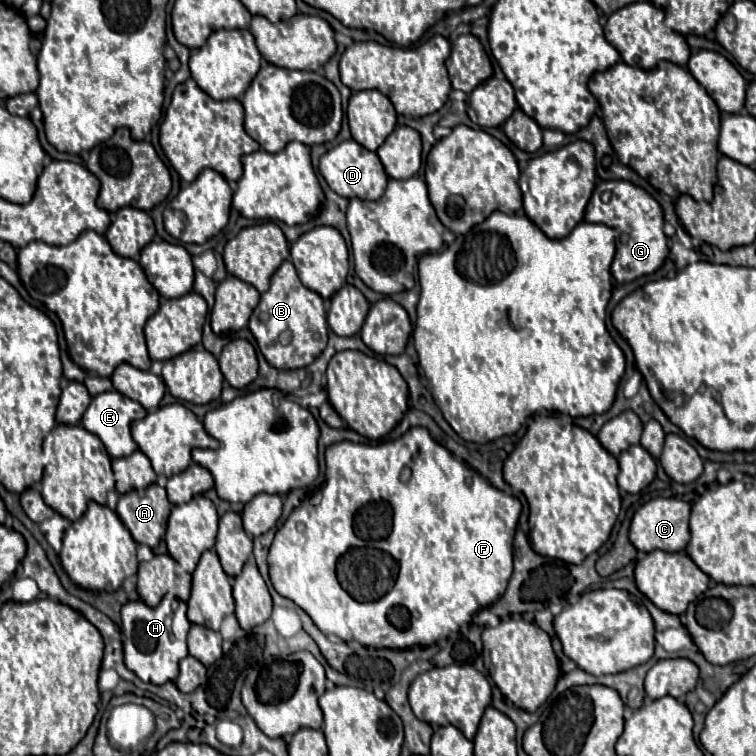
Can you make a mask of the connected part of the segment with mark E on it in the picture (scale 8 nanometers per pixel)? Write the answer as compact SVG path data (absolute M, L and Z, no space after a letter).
M112 390L112 392L104 392L104 394L98 394L96 398L92 398L88 410L84 412L82 426L104 442L104 446L112 458L120 458L120 456L130 456L136 450L136 442L130 436L130 426L134 420L142 420L144 416L146 416L146 410L138 402Z

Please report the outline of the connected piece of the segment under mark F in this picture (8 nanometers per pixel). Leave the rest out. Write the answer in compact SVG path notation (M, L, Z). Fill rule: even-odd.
M410 428L404 436L400 436L394 442L380 442L380 444L354 444L354 442L338 442L332 444L326 450L326 480L322 486L322 502L318 506L302 502L301 506L297 507L288 520L282 524L282 528L276 532L274 542L270 546L268 552L268 568L270 568L270 582L276 588L276 592L284 598L290 598L296 606L300 606L304 612L308 612L308 616L312 616L312 622L326 634L334 634L342 640L356 640L364 646L374 646L374 648L392 648L392 650L400 650L400 648L412 648L412 646L432 646L434 642L438 642L440 638L448 636L450 632L460 630L464 624L472 622L472 616L490 606L494 600L498 600L510 580L512 574L512 540L514 540L514 530L517 529L520 517L520 500L514 496L504 494L502 490L490 486L480 474L476 474L476 470L468 468L468 464L456 460L444 446L440 446L438 442L432 440L432 436L428 434L426 428ZM360 546L370 546L370 548L380 548L384 552L388 552L400 566L398 578L394 588L382 596L376 602L356 602L348 596L346 590L342 590L342 586L336 580L336 562L338 558L348 550L348 548L360 548ZM394 606L406 606L412 614L412 624L408 630L398 630L394 628L386 614L390 608Z

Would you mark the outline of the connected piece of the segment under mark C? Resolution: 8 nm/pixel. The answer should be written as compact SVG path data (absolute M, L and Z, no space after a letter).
M654 498L646 502L632 518L630 524L630 542L640 552L652 552L652 550L664 550L664 552L680 552L686 548L690 540L688 530L688 516L690 516L690 504L682 502L678 498Z

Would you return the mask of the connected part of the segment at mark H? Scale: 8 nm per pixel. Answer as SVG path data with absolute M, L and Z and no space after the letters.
M173 596L150 608L144 602L128 602L122 608L122 632L124 632L124 658L126 666L150 684L174 682L178 676L178 662L188 653L187 635L190 622L186 618L187 603Z

